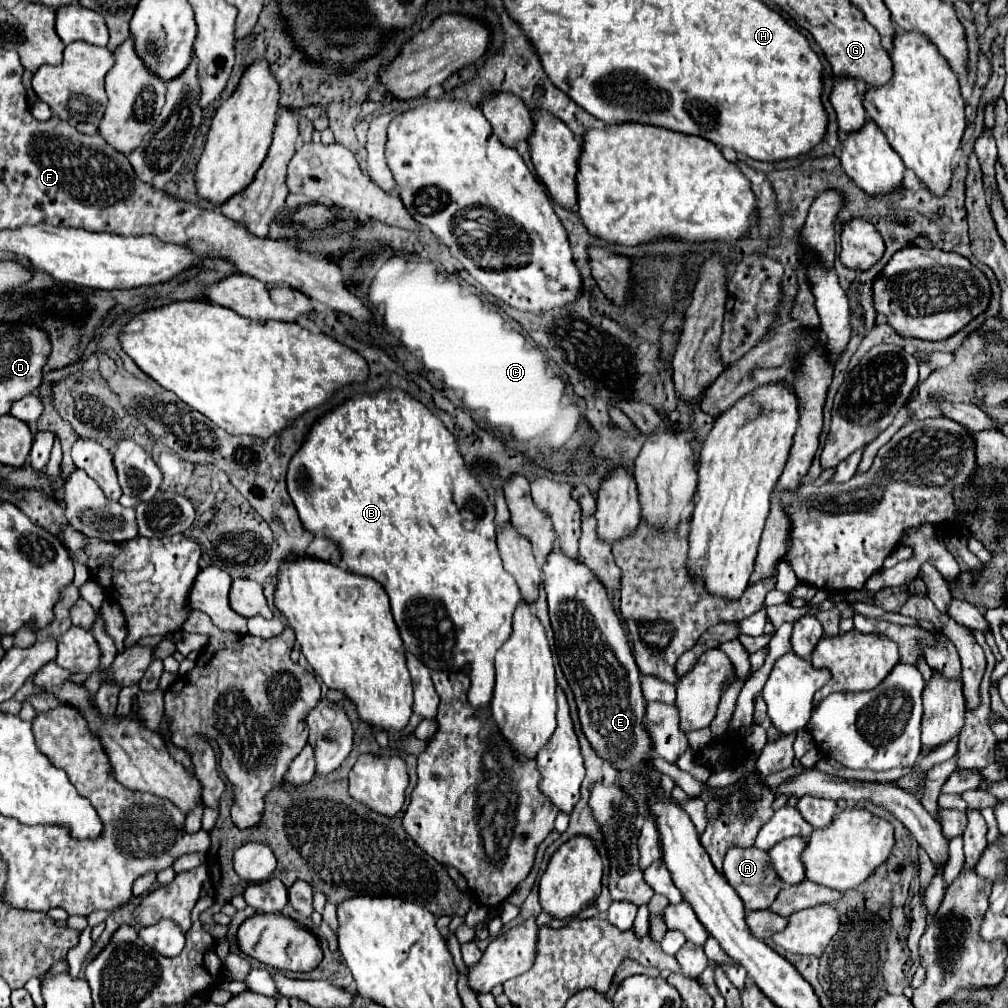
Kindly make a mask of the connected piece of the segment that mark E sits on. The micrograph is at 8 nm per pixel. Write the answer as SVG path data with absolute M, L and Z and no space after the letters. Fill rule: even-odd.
M555 548L555 552L551 552L551 556L547 556L543 564L543 586L549 600L549 616L551 616L551 626L555 632L559 664L565 672L565 678L569 680L573 688L583 732L601 758L607 758L609 762L613 762L617 770L633 772L635 766L643 766L643 762L651 758L649 754L651 740L643 722L645 698L641 692L639 668L631 654L631 646L627 642L623 624L609 602L607 588L603 588L603 582L595 574L591 574L591 570L583 562L565 556L561 548Z

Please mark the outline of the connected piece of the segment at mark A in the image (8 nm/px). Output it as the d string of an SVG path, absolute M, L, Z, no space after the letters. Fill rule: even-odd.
M751 846L751 848L731 848L723 860L723 874L729 880L729 884L733 886L733 890L739 894L739 898L745 904L747 912L753 910L767 910L773 900L777 898L779 890L783 888L783 880L779 880L779 876L775 876L775 872L771 872L771 862L767 852Z

